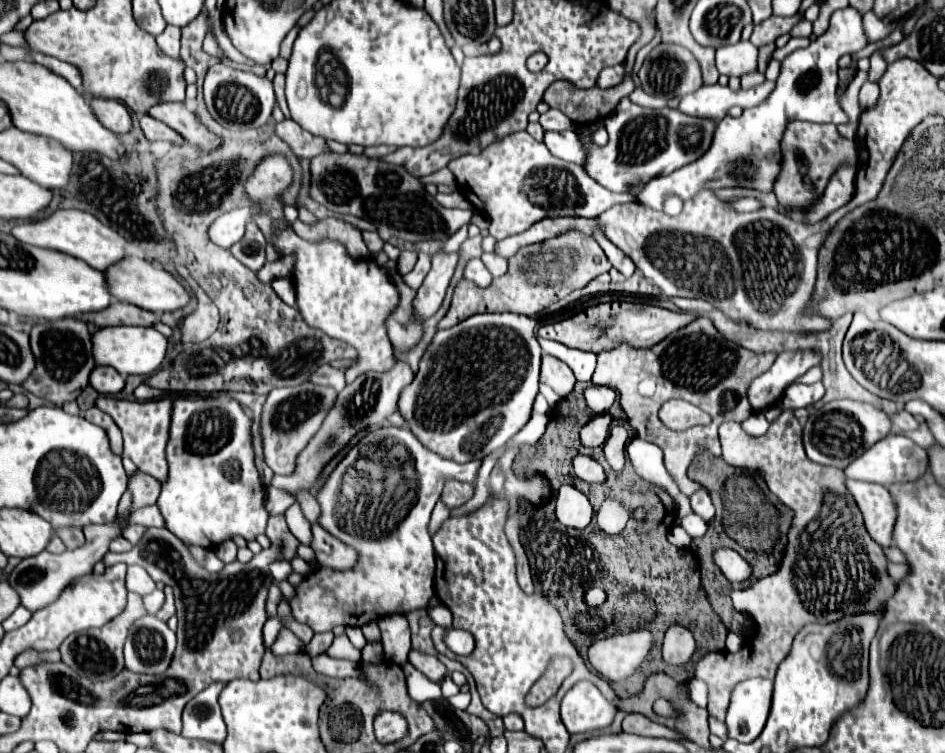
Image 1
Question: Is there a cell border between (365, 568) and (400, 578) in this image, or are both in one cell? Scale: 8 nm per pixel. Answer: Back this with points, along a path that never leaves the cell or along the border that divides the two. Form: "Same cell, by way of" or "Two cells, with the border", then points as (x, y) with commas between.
Same cell, by way of (383, 578)

